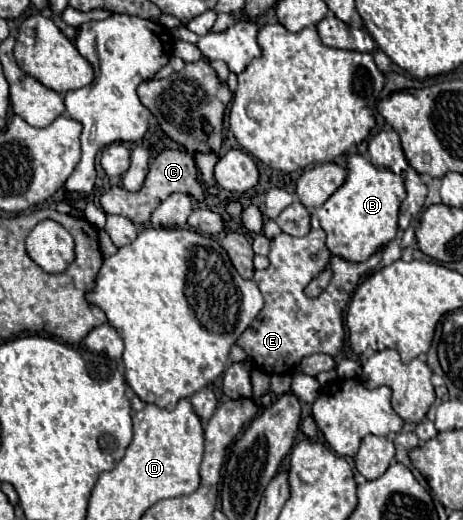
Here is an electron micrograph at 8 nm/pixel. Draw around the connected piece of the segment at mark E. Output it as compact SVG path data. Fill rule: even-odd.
M311 229L303 237L291 237L285 233L277 235L275 239L271 239L269 267L263 271L255 271L253 277L265 299L265 305L237 343L255 361L255 367L265 373L289 373L301 357L313 353L337 355L345 341L343 311L351 299L351 293L355 291L361 275L369 273L371 267L375 267L379 261L381 251L377 251L365 263L349 263L333 257L325 247L323 229ZM327 259L331 259L333 267L333 279L329 287L317 299L305 297L305 285L311 281L311 277L323 271Z

